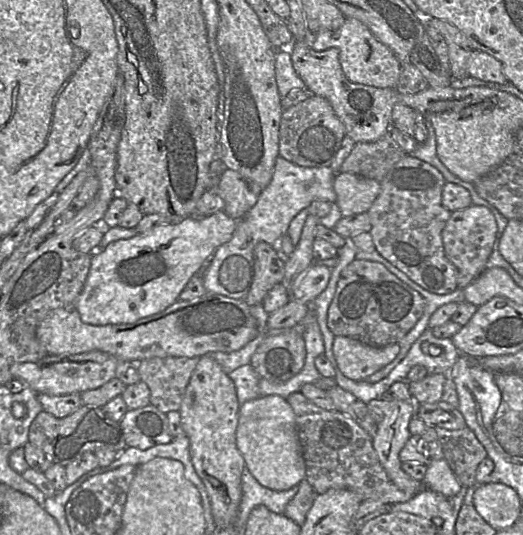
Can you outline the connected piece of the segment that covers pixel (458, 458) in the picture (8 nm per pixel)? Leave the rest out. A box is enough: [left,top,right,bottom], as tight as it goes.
[435,428,487,487]

